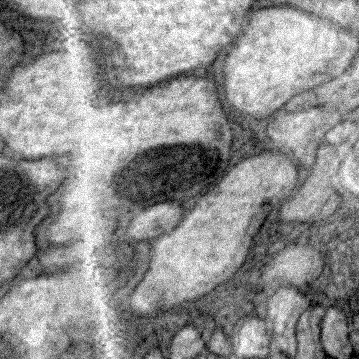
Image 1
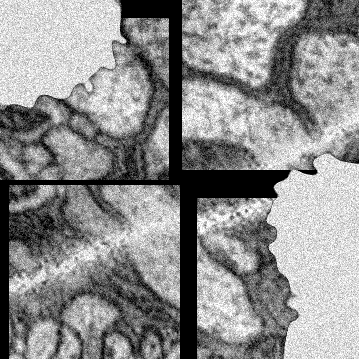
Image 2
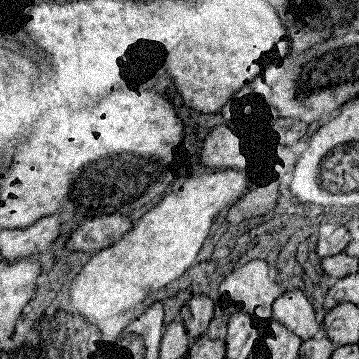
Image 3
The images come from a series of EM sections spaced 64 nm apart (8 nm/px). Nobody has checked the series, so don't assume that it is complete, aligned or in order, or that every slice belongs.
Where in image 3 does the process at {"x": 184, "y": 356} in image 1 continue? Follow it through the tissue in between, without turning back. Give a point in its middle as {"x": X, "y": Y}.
{"x": 174, "y": 345}

